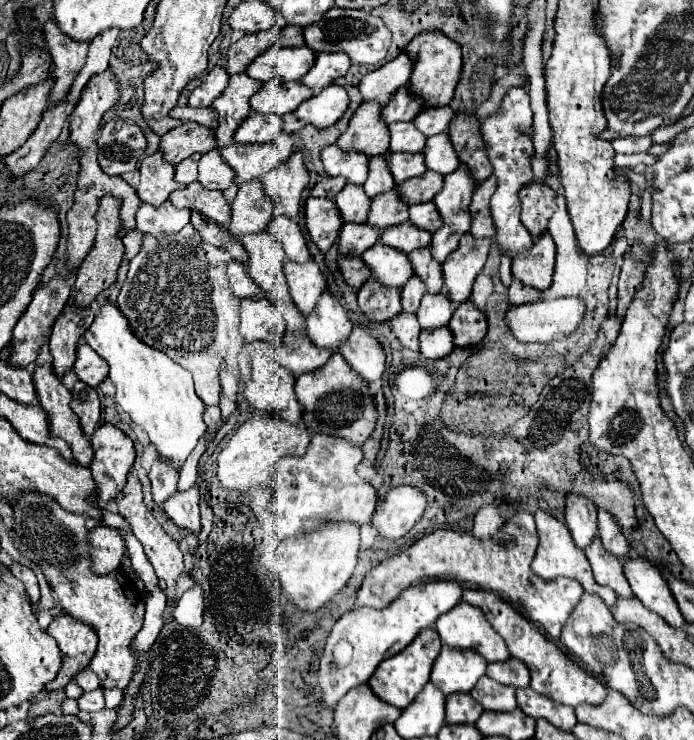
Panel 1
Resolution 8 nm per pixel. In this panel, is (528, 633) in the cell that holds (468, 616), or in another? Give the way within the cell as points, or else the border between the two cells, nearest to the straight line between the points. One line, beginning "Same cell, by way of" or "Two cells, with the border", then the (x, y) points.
Two cells, with the border (461, 601), (478, 607), (483, 612), (485, 619), (494, 628), (496, 634), (499, 634), (504, 639), (511, 657)

